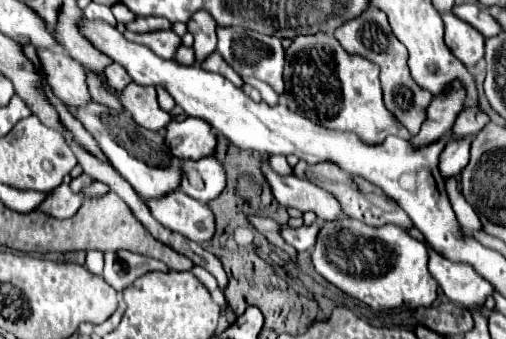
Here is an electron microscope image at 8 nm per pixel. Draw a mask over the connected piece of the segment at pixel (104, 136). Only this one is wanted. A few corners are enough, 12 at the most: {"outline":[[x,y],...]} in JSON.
{"outline":[[98,103],[72,113],[112,167],[158,199],[180,187],[184,159],[164,133]]}

